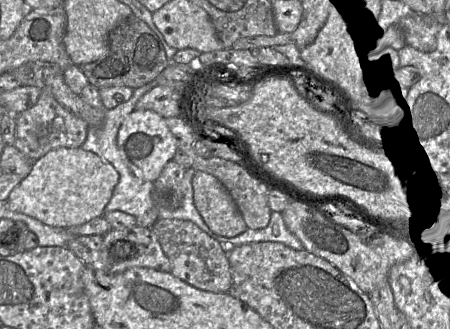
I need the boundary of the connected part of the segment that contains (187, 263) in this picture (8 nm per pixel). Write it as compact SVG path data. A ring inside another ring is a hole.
M159 218L152 227L162 250L171 262L171 273L191 286L213 293L230 292L231 268L227 249L189 220Z

